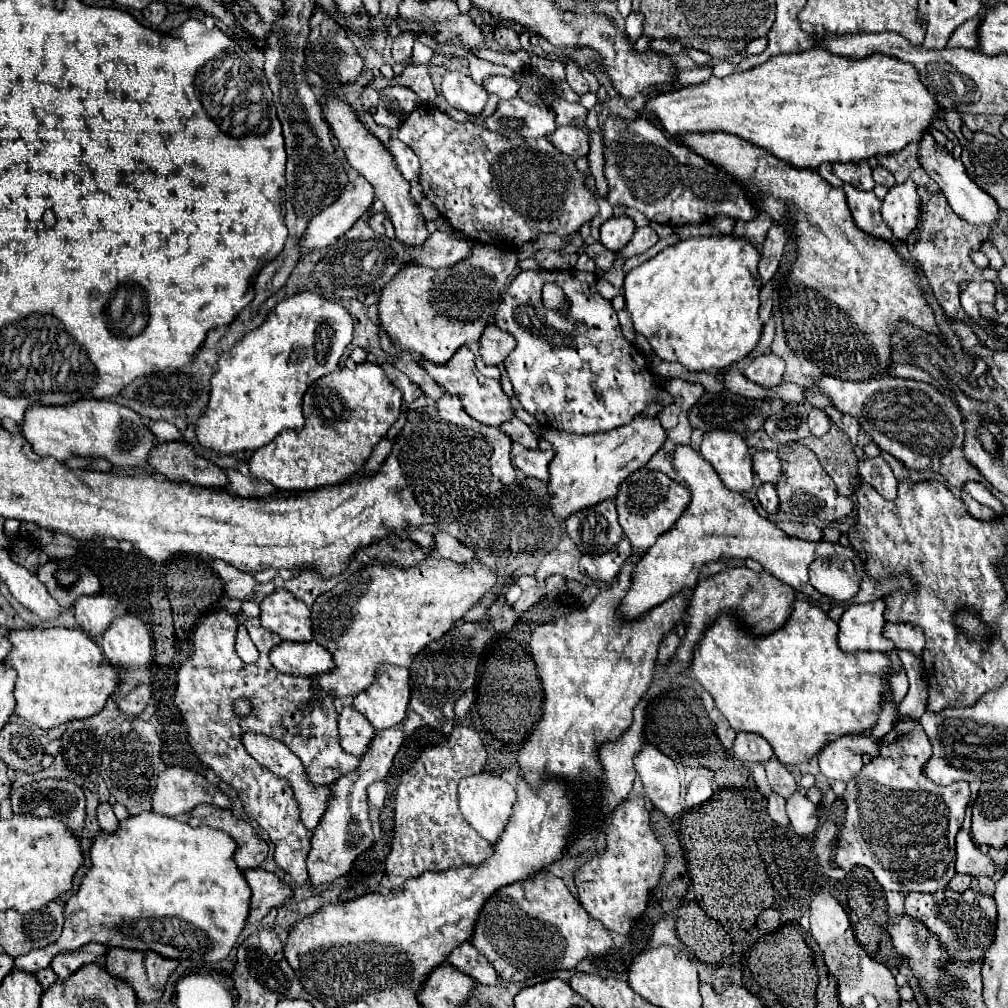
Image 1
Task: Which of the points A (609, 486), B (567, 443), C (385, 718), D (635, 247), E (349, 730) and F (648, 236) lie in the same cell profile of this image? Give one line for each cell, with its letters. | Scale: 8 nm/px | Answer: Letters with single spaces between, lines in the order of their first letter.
A B
C
D F
E

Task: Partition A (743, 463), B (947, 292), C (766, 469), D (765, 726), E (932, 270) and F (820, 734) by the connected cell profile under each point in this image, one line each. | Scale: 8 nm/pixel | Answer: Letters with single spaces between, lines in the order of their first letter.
A
B E
C
D F

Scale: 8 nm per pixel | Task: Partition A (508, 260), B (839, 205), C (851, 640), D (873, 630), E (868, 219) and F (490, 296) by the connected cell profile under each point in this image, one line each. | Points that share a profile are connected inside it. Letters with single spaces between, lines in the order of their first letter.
A F
B
C D
E

